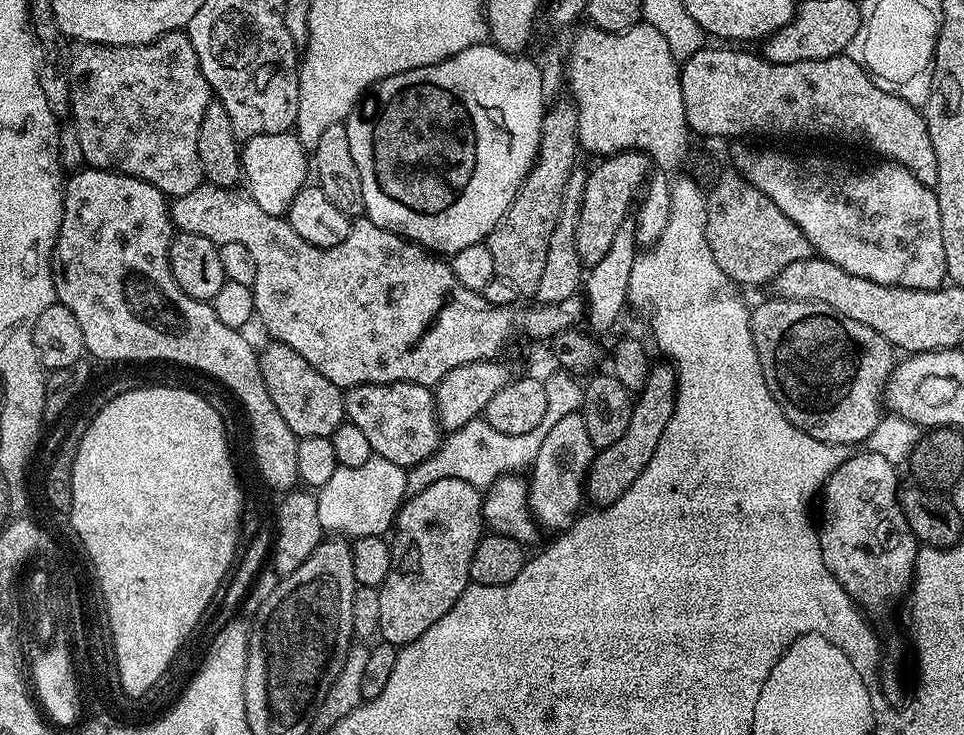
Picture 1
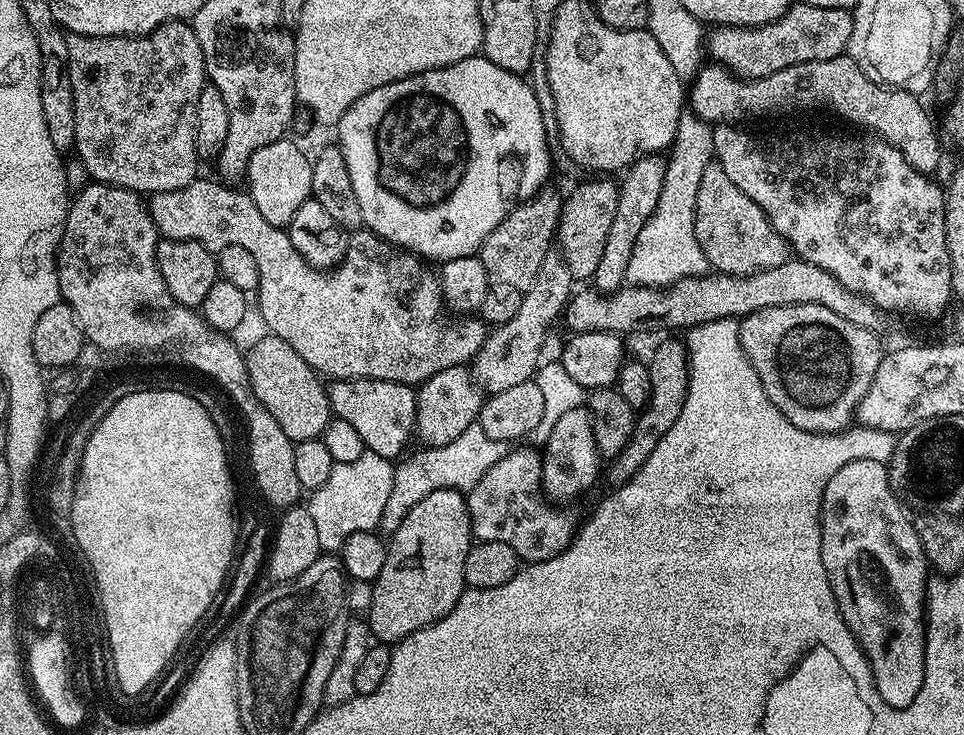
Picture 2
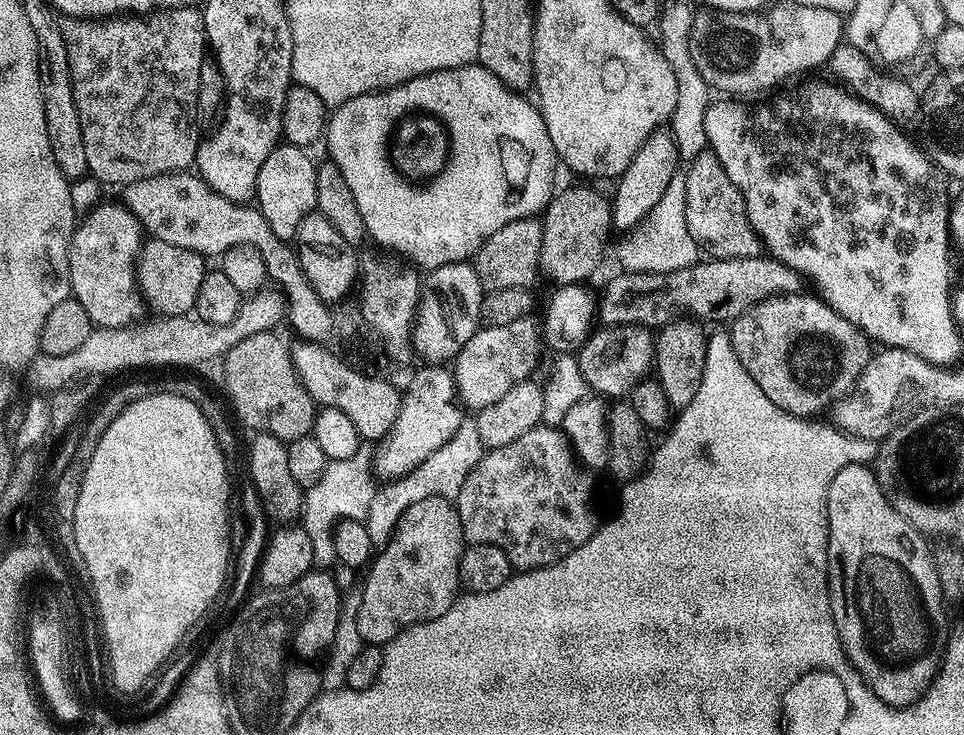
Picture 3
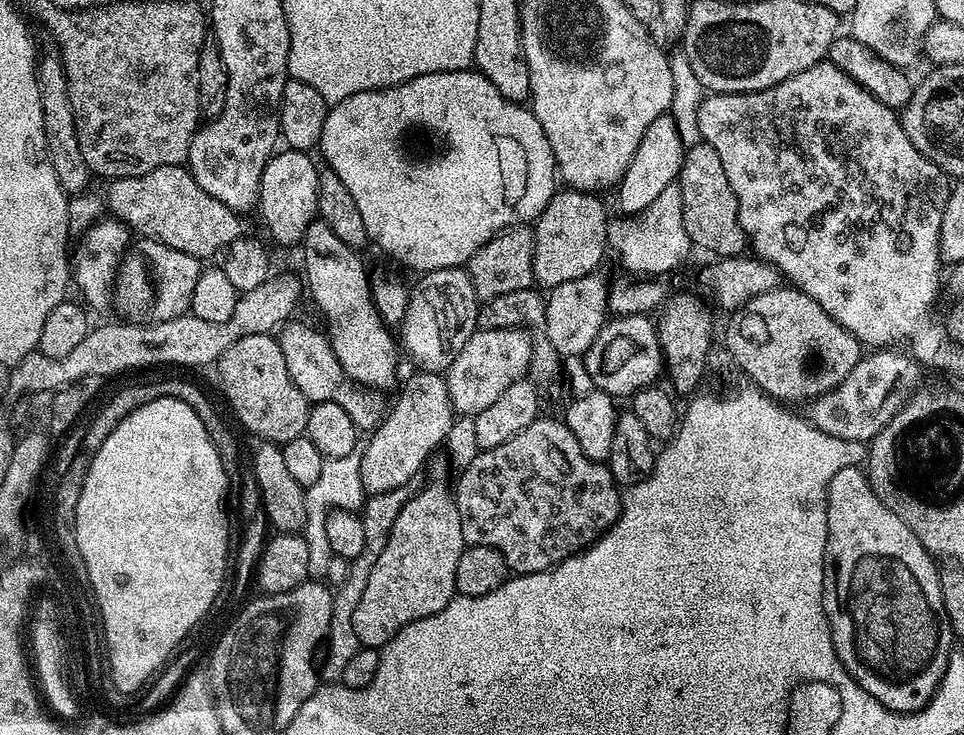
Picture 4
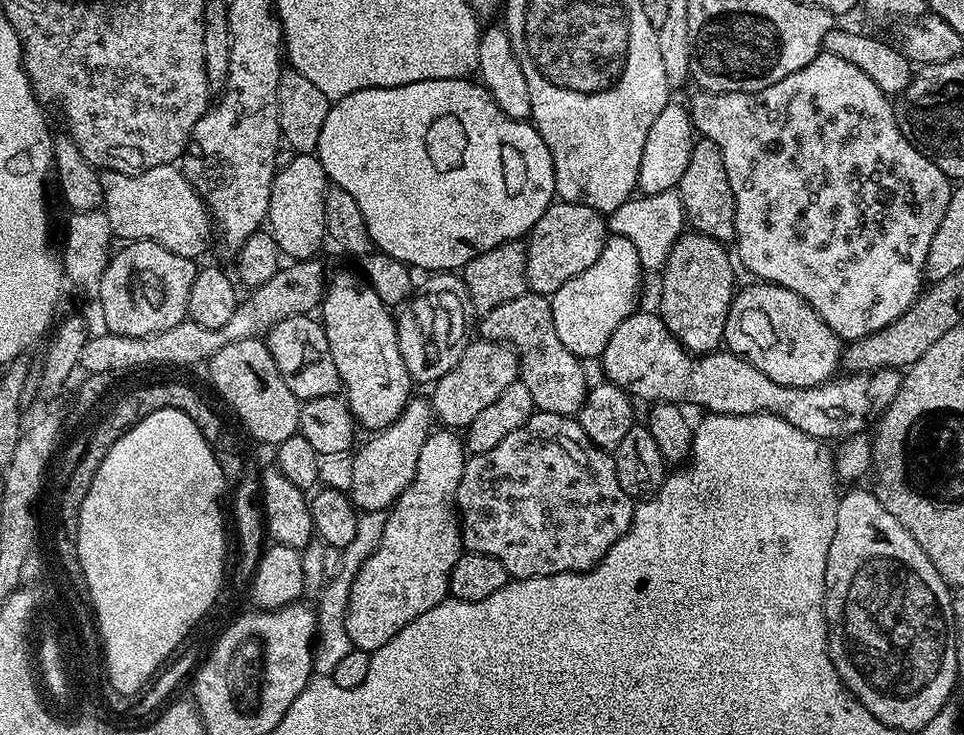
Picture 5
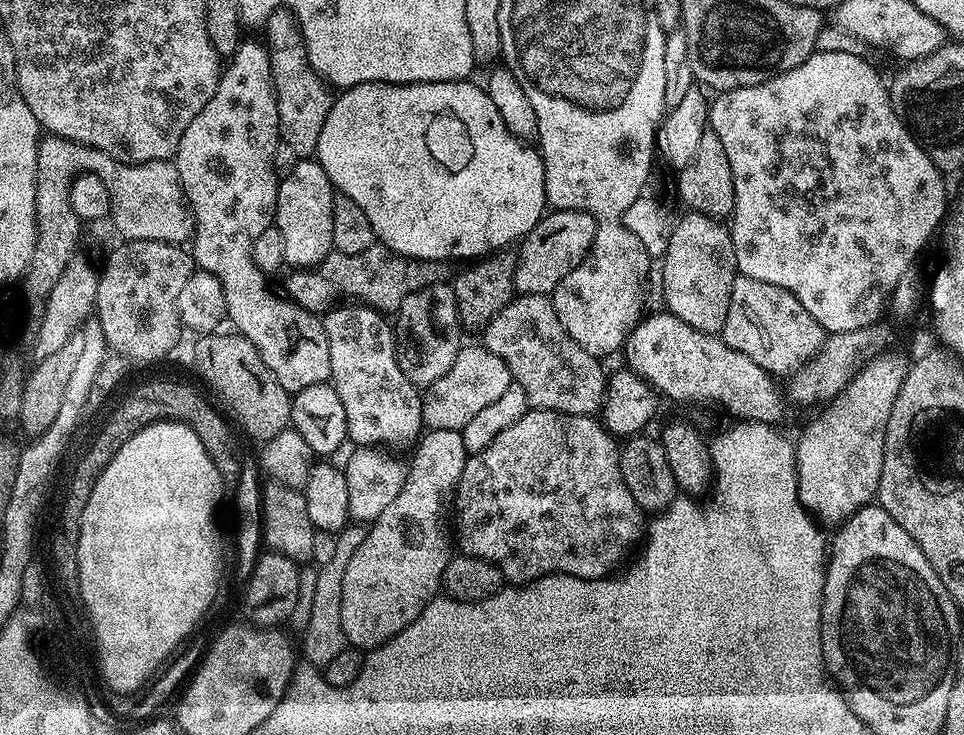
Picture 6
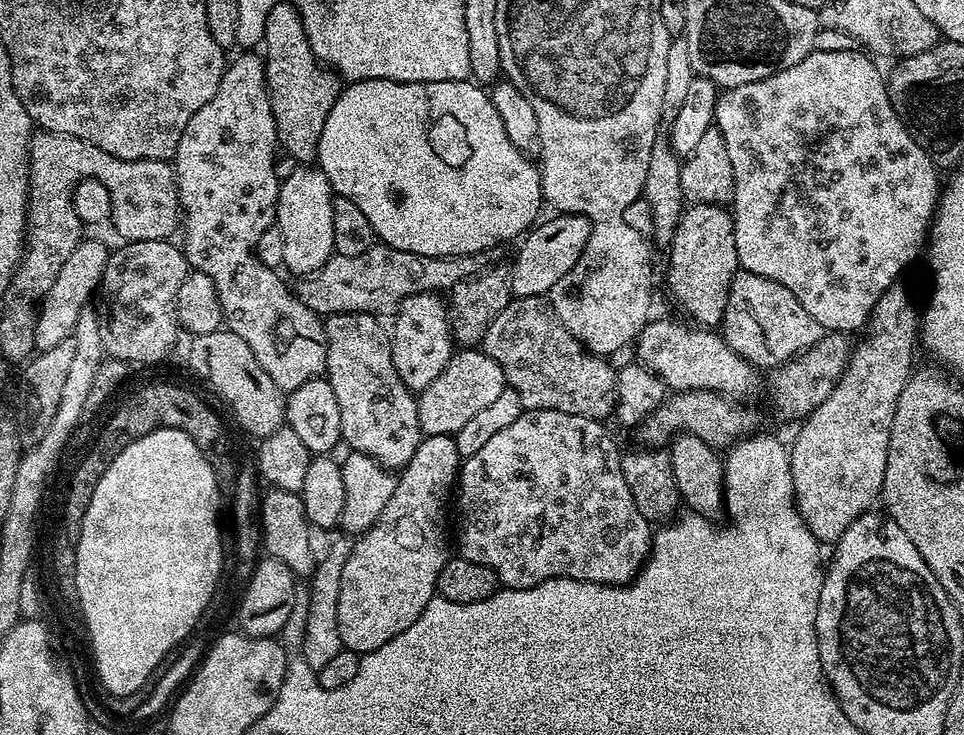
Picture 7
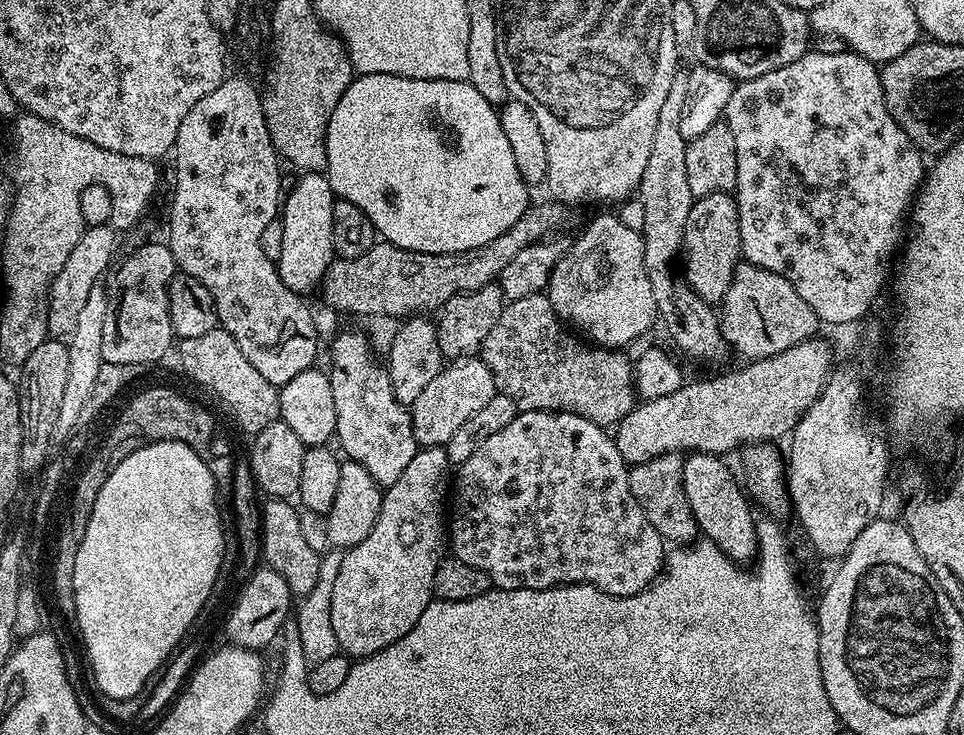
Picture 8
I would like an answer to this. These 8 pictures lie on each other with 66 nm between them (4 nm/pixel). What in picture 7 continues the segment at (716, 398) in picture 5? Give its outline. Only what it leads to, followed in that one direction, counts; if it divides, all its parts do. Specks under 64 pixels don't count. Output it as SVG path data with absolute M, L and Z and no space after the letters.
M649 319L646 327L636 337L634 341L635 359L644 367L649 368L664 383L665 389L671 390L673 393L706 390L707 392L716 392L719 396L726 396L733 402L747 401L747 396L752 395L759 386L761 389L762 380L756 377L758 375L757 369L748 360L743 360L728 345L723 335L712 330L705 330L700 326L687 328L686 325L679 324L676 320L656 319Z

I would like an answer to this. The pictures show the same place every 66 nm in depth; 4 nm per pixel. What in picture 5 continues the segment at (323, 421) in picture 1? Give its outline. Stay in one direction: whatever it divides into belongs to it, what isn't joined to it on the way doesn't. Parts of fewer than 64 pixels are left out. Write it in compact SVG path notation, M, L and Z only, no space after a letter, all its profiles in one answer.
M263 339L239 340L230 342L229 347L215 355L215 364L212 364L213 376L216 376L216 384L220 385L220 391L232 400L252 432L263 437L264 446L275 446L286 442L286 438L297 435L300 431L300 406L301 400L296 397L294 390L286 386L286 378L278 370L274 358L270 354L267 343Z

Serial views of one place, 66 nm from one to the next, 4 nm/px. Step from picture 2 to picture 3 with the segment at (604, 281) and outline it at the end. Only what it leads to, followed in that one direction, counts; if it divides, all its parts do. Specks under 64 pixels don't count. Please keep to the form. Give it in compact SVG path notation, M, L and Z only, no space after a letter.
M657 130L650 138L646 138L638 154L634 154L630 166L626 166L624 173L615 181L616 193L611 193L610 196L613 229L630 230L638 226L642 218L646 218L646 214L654 210L654 205L658 203L658 198L662 198L666 186L670 186L670 178L678 174L676 166L680 166L681 162L680 151L667 131Z

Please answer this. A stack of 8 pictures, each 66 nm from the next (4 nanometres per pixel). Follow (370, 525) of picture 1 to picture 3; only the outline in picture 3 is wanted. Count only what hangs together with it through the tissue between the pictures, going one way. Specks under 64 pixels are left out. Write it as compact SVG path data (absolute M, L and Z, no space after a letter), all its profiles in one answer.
M361 441L357 454L351 458L329 461L322 478L305 491L300 520L310 537L310 544L314 547L313 565L319 569L326 570L337 563L333 530L341 520L363 521L369 512L378 487L374 469L375 449L371 441Z

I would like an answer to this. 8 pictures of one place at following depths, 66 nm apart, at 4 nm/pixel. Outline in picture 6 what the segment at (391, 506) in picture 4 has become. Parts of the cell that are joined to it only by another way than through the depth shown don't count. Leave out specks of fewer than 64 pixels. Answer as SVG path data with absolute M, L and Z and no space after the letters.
M349 523L348 527L343 528L336 536L335 557L327 565L318 568L312 615L302 634L304 642L300 644L303 659L315 668L323 670L335 656L342 654L346 646L342 630L342 577L346 574L350 558L354 558L354 550L362 546L367 533L368 528L363 523Z

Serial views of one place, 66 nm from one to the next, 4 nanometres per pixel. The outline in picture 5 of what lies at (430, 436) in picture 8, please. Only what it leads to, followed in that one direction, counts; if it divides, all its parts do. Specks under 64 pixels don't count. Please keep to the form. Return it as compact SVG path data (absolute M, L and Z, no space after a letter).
M476 338L476 341L469 343L465 347L462 358L449 372L440 380L431 385L430 403L432 415L437 421L440 420L445 429L464 430L474 418L478 418L481 410L486 410L490 402L495 402L498 394L506 390L520 374L519 359L507 343L495 340Z

